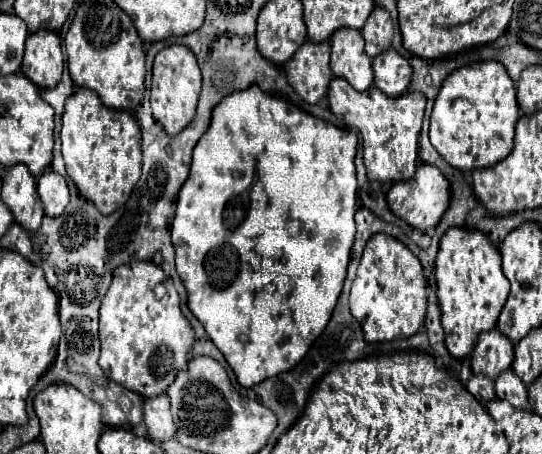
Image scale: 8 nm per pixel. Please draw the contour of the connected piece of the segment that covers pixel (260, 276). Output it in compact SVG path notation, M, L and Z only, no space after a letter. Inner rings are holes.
M255 84L249 86L247 90L239 90L239 92L225 96L213 108L213 120L211 120L209 132L205 132L205 136L197 142L197 148L193 150L191 172L177 198L177 210L171 222L171 240L175 246L177 272L185 284L187 296L191 296L191 304L187 298L187 306L191 306L189 310L193 312L193 316L203 324L213 344L221 350L221 354L225 356L227 364L235 372L237 382L241 386L255 386L263 382L265 378L277 376L297 366L305 358L305 354L309 352L317 336L325 330L331 318L331 312L343 290L343 282L347 276L347 264L351 258L351 246L355 238L353 214L359 204L357 202L356 168L353 162L356 154L357 134L355 132L341 130L333 126L331 122L315 118L283 98L261 92L261 88Z

